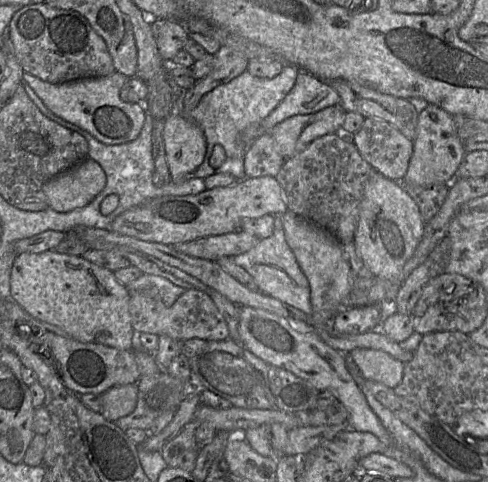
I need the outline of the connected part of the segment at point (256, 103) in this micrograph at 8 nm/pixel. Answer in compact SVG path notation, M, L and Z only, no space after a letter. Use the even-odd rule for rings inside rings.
M286 65L281 73L272 79L259 78L251 75L247 70L243 72L238 77L234 78L226 84L222 84L205 94L197 106L189 111L188 113L175 112L172 114L181 114L190 118L192 121L197 123L199 127L203 130L206 139L206 153L202 164L192 173L195 178L201 178L205 180L205 173L216 174L218 168L213 168L210 165L210 158L213 149L216 145L223 147L225 155L239 157L248 150L249 146L243 145L240 140L241 132L251 124L261 123L265 118L267 118L272 111L281 103L281 101L287 96L287 94L294 87L297 74L299 69L293 65Z

